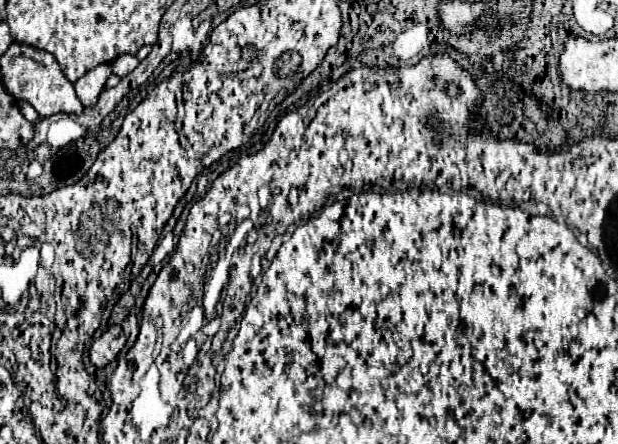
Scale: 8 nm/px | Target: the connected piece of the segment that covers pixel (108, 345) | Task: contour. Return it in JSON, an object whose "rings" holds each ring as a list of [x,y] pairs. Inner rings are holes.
{"rings":[[[119,325],[109,327],[99,339],[93,341],[91,351],[89,351],[89,359],[95,367],[105,367],[107,363],[111,363],[119,351],[125,347],[127,338],[123,335],[123,329]]]}

